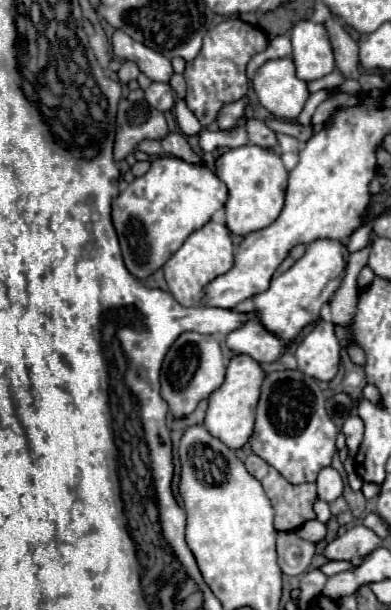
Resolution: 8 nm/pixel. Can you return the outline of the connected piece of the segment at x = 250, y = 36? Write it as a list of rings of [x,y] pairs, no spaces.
[[[227,19],[215,25],[211,31],[205,33],[203,37],[203,47],[199,55],[187,63],[185,69],[185,81],[187,81],[187,107],[195,113],[195,117],[201,121],[203,127],[215,121],[217,109],[225,103],[239,101],[249,87],[245,67],[249,59],[267,47],[267,35],[255,27],[249,25],[241,19]]]

